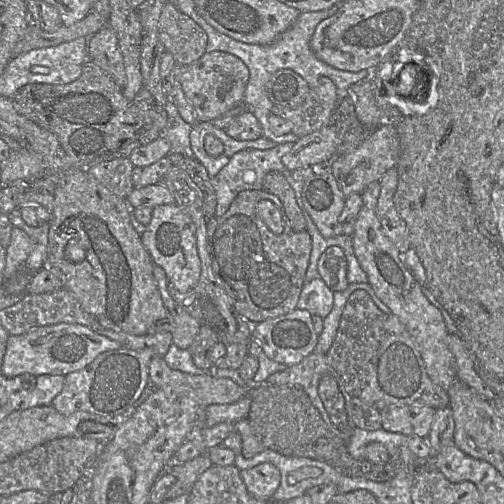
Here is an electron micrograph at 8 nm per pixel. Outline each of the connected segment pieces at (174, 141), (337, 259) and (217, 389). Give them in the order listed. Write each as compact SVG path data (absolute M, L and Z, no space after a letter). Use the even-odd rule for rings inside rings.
M172 99L163 108L169 115L167 127L163 131L163 137L170 142L171 152L195 159L190 145L190 132L193 126L182 119L177 107L172 105Z
M329 247L322 253L318 261L318 272L333 292L343 291L349 285L346 256L339 247Z
M159 355L151 359L149 375L155 389L186 395L202 408L211 404L235 403L250 391L229 378L215 378L209 373L193 375L172 369Z

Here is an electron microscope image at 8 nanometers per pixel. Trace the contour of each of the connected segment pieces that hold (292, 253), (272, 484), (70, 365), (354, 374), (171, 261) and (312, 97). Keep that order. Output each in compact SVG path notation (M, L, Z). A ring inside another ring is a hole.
M264 190L240 192L224 215L207 220L207 243L217 280L236 311L248 323L260 323L288 314L297 308L310 261L312 240L307 231L295 232L292 229L282 202L277 196ZM261 200L271 201L279 210L284 228L281 234L272 233L260 218L257 204Z
M262 463L247 470L240 470L240 477L248 493L262 501L272 498L281 480L279 469L271 463Z
M59 323L38 327L21 335L9 335L1 370L8 378L25 373L35 377L43 374L67 375L81 370L101 353L121 348L125 348L121 343L100 335L89 327Z
M364 290L354 291L346 301L336 336L326 356L340 375L348 394L379 411L387 406L404 405L425 405L434 409L449 407L447 391L429 378L419 348L406 327L392 313L382 312Z
M175 203L153 208L152 218L141 235L141 240L153 262L161 267L168 281L181 293L194 289L201 273L197 251L195 225L191 218Z
M320 77L315 86L309 87L306 98L300 106L291 109L273 105L270 113L289 121L292 124L291 132L301 138L329 125L338 104L339 95L335 84L327 77Z

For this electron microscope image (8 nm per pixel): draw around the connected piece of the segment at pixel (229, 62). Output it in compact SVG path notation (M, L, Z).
M221 51L205 52L192 64L183 65L180 74L180 84L193 106L196 123L210 122L241 103L248 79L249 70L244 62Z

